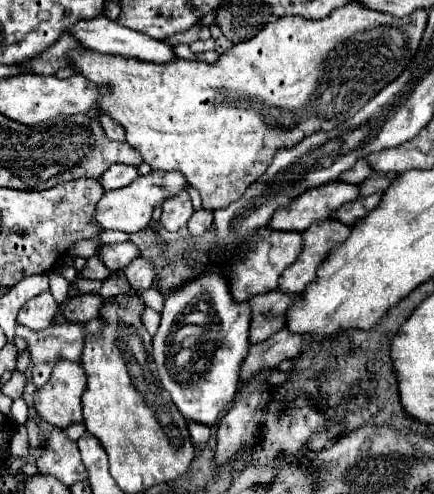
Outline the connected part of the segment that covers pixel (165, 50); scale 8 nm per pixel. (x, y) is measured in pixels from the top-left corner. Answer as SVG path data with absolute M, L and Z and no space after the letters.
M107 16L101 18L91 18L91 22L77 22L71 28L71 36L81 42L85 48L95 50L95 52L103 52L103 54L119 54L125 58L137 58L137 60L145 60L145 62L169 62L175 58L173 50L169 44L155 40L155 38L147 38L147 34L139 34L135 30L129 30L125 26L121 26L117 20L109 20Z

